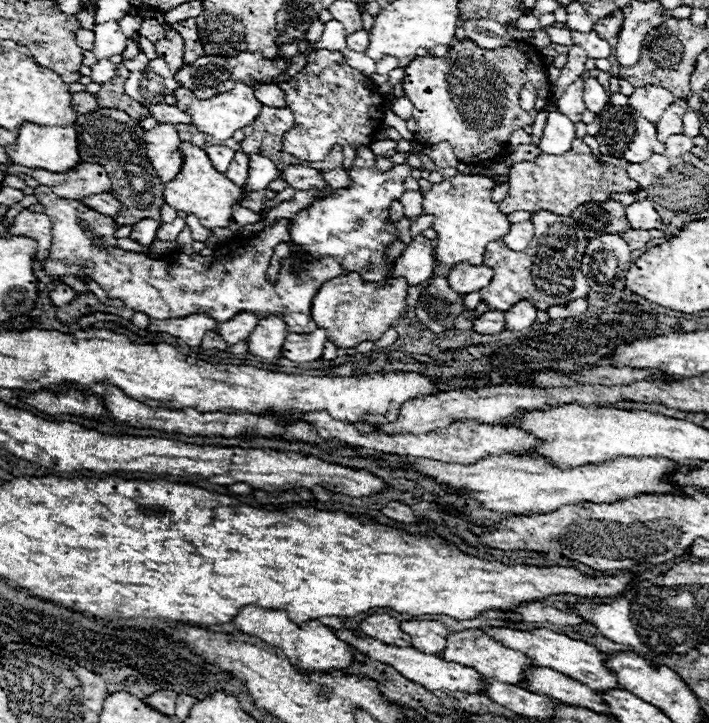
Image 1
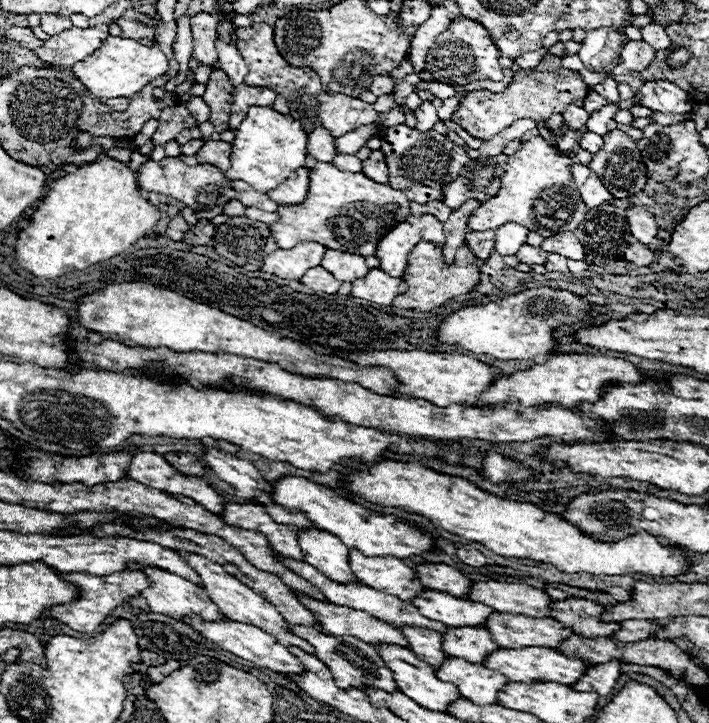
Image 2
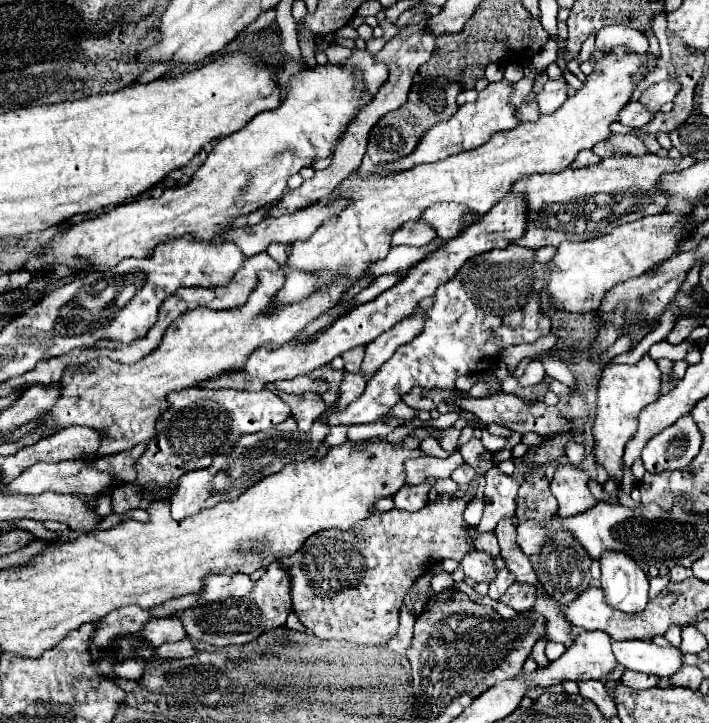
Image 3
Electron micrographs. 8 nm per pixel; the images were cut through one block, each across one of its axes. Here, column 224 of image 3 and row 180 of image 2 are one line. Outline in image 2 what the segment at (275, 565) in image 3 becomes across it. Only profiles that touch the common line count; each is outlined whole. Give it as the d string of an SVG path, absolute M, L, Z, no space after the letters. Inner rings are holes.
M612 130L612 132L604 134L604 146L592 156L592 162L588 164L588 168L598 174L598 178L606 186L606 190L618 200L624 200L632 194L642 192L646 186L646 180L648 180L646 166L642 162L640 150L636 148L636 142L620 130Z

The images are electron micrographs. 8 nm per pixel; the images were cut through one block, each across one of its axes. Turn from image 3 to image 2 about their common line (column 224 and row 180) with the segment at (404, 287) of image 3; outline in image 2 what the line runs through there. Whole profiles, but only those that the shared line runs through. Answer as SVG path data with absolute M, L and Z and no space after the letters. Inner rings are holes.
M374 150L368 160L362 162L362 174L366 174L370 180L388 184L388 166L384 162L384 154L380 150Z

